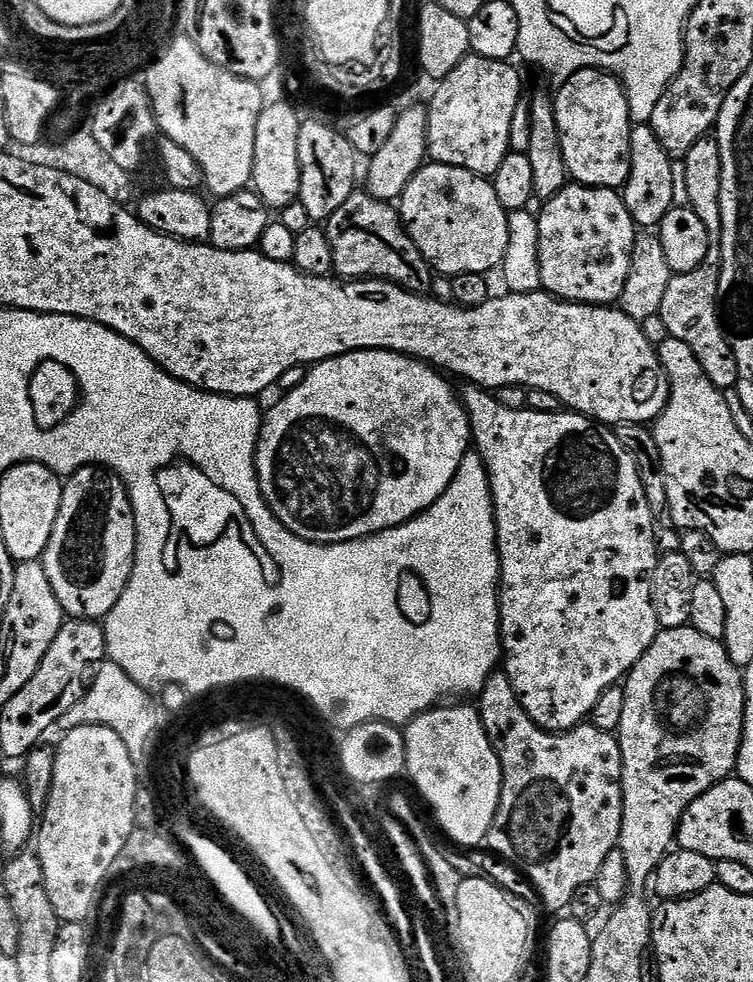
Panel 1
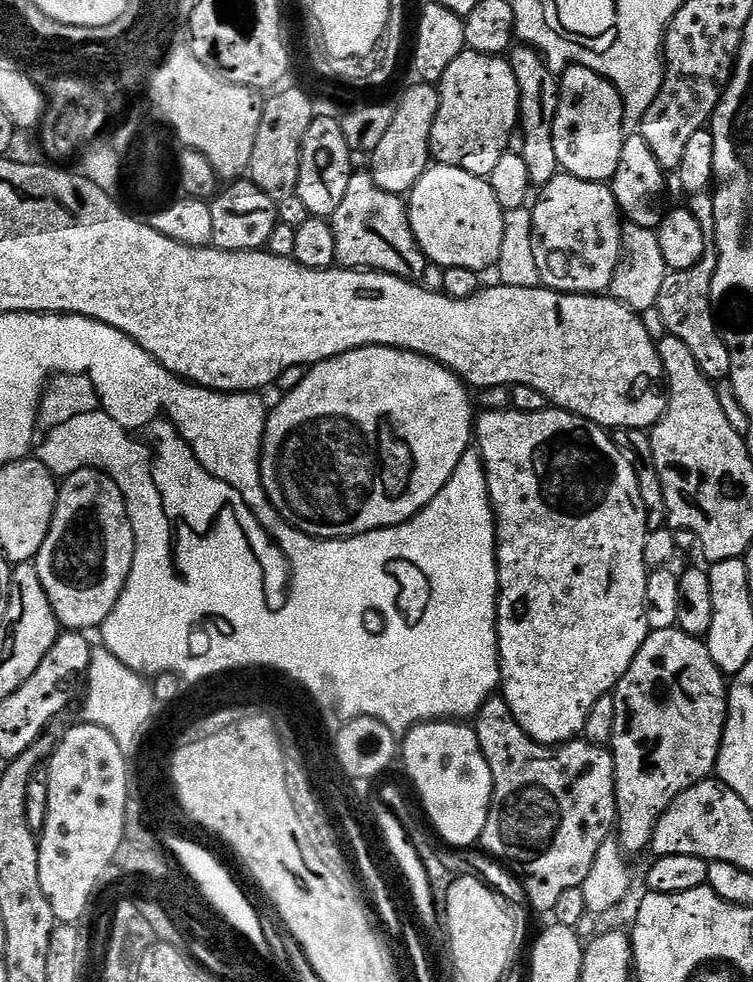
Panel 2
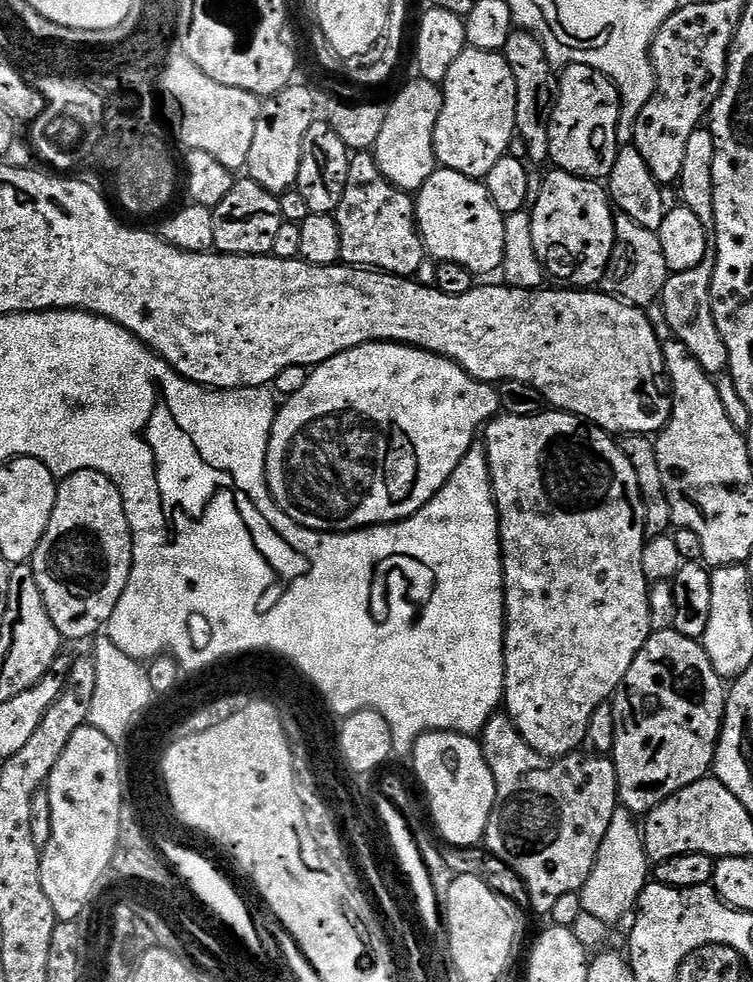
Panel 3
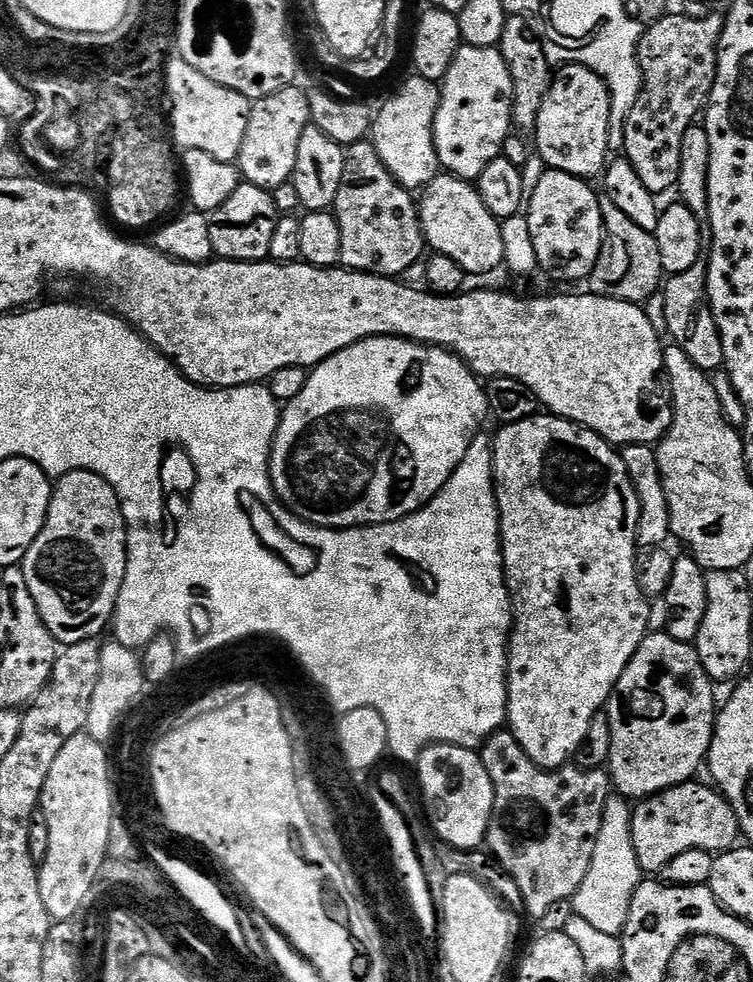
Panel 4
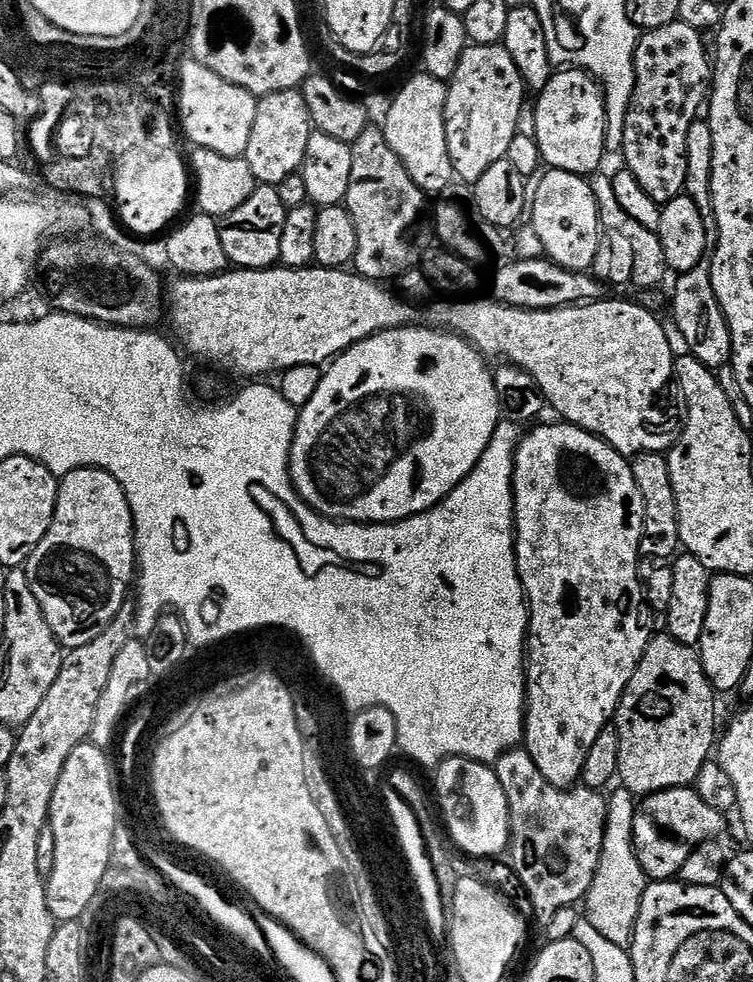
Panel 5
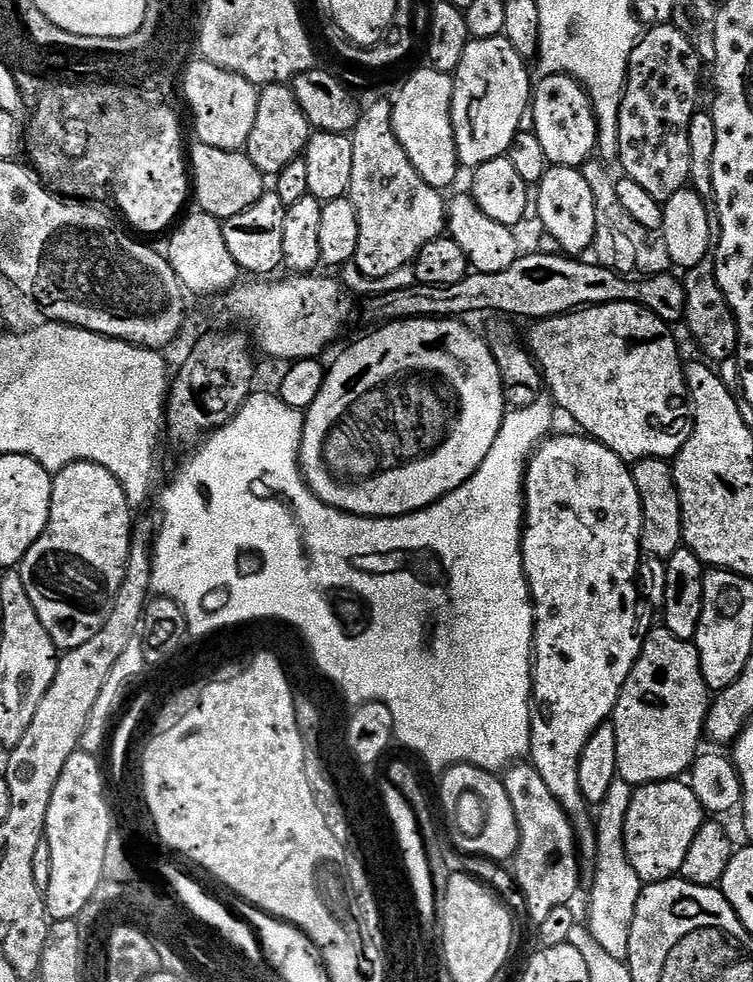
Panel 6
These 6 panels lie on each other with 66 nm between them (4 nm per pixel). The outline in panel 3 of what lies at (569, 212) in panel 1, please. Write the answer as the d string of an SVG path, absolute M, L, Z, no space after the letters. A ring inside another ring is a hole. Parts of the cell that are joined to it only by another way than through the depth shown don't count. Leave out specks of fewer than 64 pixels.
M552 170L541 184L539 181L538 191L530 204L533 250L537 261L541 265L544 263L543 271L548 276L550 274L554 279L560 280L556 282L573 290L595 289L604 277L604 271L607 270L615 248L615 220L614 205L603 183L585 180L584 177L569 172Z

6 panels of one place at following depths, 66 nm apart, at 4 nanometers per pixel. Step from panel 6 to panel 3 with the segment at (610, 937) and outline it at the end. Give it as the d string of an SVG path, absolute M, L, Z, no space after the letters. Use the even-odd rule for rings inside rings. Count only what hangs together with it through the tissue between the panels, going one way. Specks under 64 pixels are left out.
M618 806L599 847L594 870L579 892L581 911L593 914L594 918L609 924L615 924L627 913L631 913L642 889L648 883L649 876L650 862L644 852L643 835L637 819L627 808Z

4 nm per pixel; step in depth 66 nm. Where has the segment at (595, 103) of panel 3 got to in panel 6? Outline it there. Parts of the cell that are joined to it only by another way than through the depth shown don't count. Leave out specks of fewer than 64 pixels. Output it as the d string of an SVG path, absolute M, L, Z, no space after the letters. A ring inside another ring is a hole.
M544 76L535 85L530 101L530 124L536 133L538 142L542 142L542 150L546 150L549 165L561 168L580 168L586 161L593 159L596 152L596 115L592 109L592 99L584 86L572 76Z

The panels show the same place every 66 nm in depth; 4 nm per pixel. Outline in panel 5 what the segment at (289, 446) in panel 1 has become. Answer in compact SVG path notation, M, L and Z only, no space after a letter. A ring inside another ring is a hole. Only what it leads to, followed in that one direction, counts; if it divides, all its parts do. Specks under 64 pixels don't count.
M431 326L391 328L359 340L323 369L314 396L299 409L296 433L292 439L292 451L288 453L288 470L292 477L293 488L321 516L326 516L329 520L358 524L391 524L393 520L417 516L420 512L426 512L439 504L471 474L474 466L482 458L486 446L492 441L494 430L502 423L498 390L494 390L492 381L493 373L490 368L488 372L484 363L486 363L485 357L464 337Z

